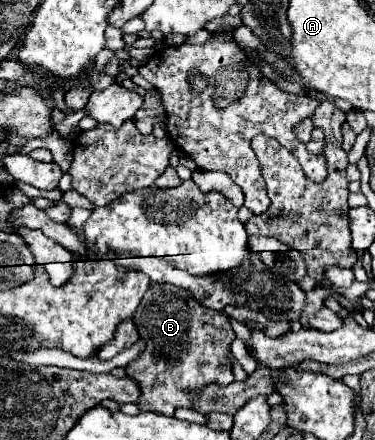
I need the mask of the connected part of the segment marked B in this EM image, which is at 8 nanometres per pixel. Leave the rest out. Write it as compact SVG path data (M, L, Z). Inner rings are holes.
M152 284L146 290L146 294L134 314L134 322L138 326L140 338L146 340L146 350L132 364L126 366L126 372L130 378L138 380L138 384L142 386L142 398L138 400L140 412L156 412L156 414L172 416L176 408L192 408L192 400L188 398L186 390L196 392L198 388L202 388L210 382L218 382L220 386L234 382L228 354L230 354L230 344L236 334L234 334L228 318L222 312L200 306L190 296L190 292L186 292L178 286L172 286L172 284Z

